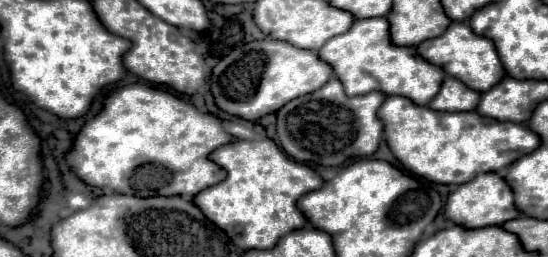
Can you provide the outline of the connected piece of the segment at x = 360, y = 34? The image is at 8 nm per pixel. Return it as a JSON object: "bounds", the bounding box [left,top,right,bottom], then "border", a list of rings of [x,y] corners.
{"bounds":[318,18,446,106],"border":[[[386,18],[356,20],[348,32],[330,38],[320,48],[318,56],[324,62],[332,64],[334,74],[342,80],[348,96],[380,90],[386,96],[400,94],[424,106],[438,94],[438,88],[446,78],[446,72],[442,72],[442,68],[434,68],[434,64],[422,60],[414,48],[390,44],[390,24],[386,24]]]}

